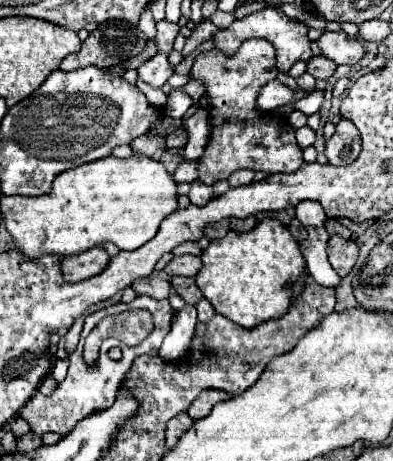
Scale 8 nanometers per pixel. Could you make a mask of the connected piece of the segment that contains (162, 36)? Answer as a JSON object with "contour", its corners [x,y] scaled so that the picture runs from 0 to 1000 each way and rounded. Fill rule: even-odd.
{"contour":[[[461,35],[453,50],[430,50],[430,46],[405,46],[405,50],[399,50],[394,93],[399,93],[405,115],[430,119],[430,115],[440,111],[440,89],[445,89],[445,80],[450,80],[455,59],[468,56],[481,43],[481,39]]]}

